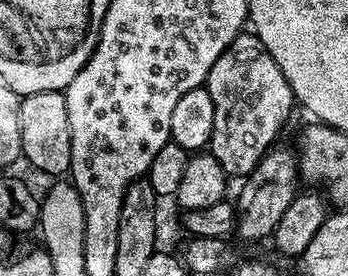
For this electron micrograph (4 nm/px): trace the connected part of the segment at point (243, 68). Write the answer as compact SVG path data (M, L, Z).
M242 34L233 39L233 47L219 54L215 66L211 66L207 87L215 102L215 128L208 151L230 177L244 178L270 151L281 120L287 119L289 111L295 108L291 86L261 47L261 39L256 34Z

